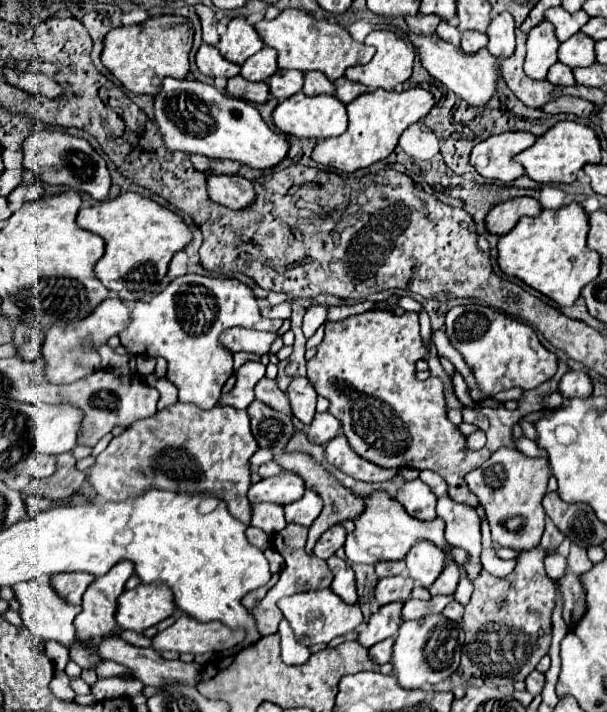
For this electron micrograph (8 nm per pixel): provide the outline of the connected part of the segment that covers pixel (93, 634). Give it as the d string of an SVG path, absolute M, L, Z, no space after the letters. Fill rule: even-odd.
M119 562L115 564L105 576L99 576L85 592L83 596L83 612L75 618L75 630L77 630L77 644L73 644L71 650L71 660L79 664L83 670L95 670L95 666L101 662L101 656L97 654L97 646L105 636L119 634L121 628L115 622L115 612L117 612L117 598L125 590L125 582L133 574L133 564L131 562Z

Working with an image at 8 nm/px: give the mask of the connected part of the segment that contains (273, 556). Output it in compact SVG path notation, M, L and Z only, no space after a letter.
M267 548L265 552L265 558L269 560L269 568L271 568L271 574L277 574L281 568L283 568L283 558L273 550L273 548Z

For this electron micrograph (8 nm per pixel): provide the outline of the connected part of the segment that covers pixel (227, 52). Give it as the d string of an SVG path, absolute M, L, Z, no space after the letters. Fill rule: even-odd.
M243 16L233 18L227 26L227 32L219 40L219 52L223 58L231 60L233 64L243 64L249 56L257 54L263 48L261 36L255 32L251 24Z

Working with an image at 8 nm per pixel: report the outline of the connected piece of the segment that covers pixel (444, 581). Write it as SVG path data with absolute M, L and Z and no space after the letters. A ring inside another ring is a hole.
M447 560L445 570L443 570L441 576L433 582L433 586L429 588L431 596L441 596L441 594L453 596L453 592L455 592L455 588L457 588L457 582L459 582L459 576L461 576L461 568L459 568L457 564L451 564L451 560Z

